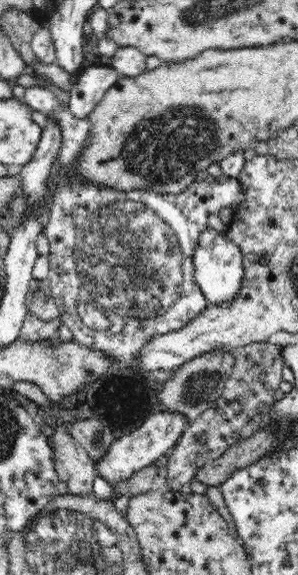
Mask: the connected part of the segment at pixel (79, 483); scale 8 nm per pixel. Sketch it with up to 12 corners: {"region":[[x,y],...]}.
{"region":[[68,425],[50,437],[68,494],[92,493],[95,462]]}

